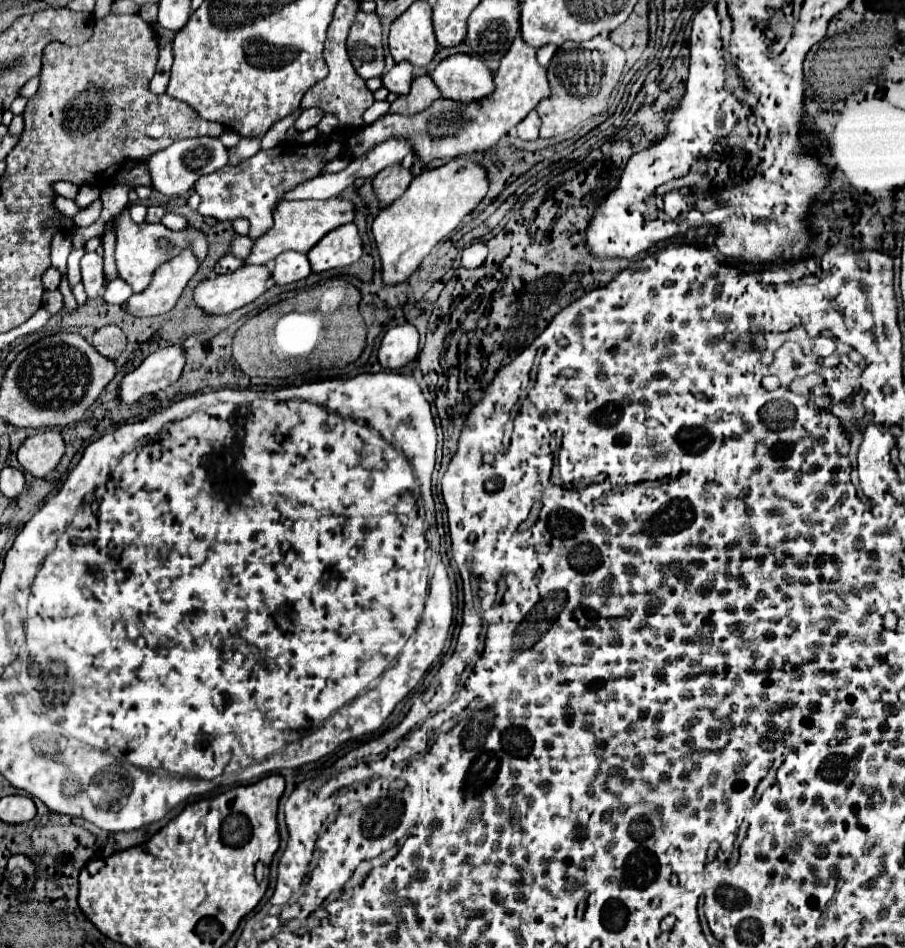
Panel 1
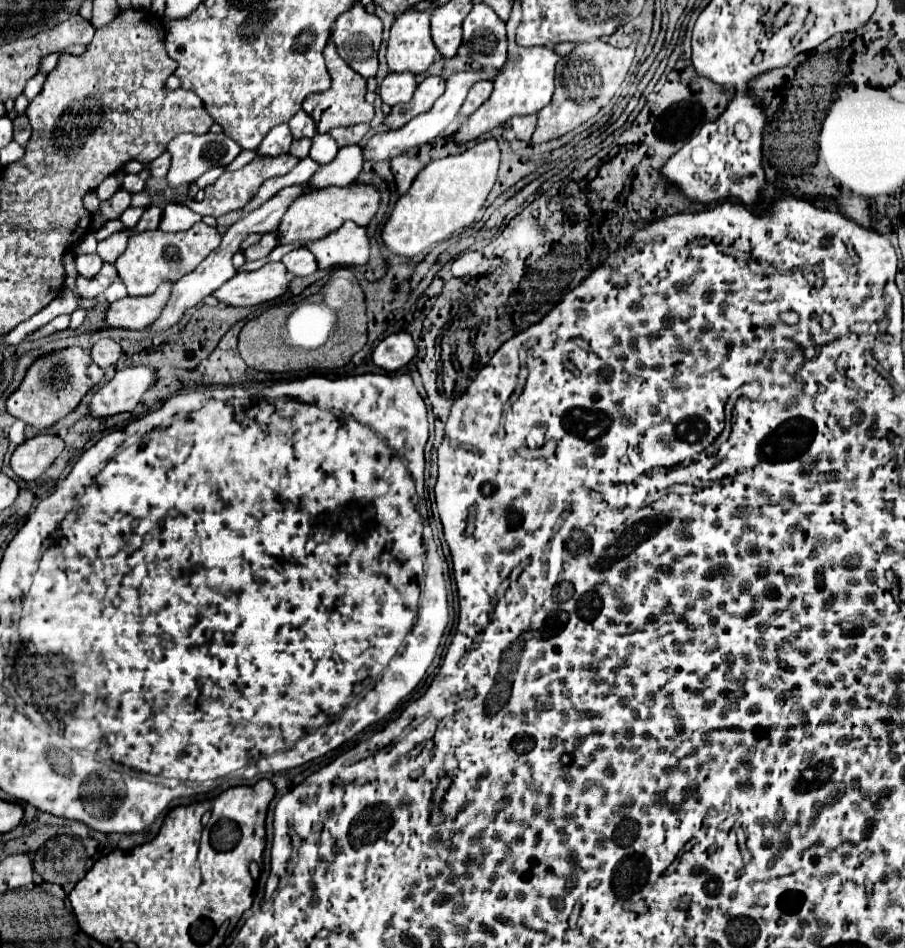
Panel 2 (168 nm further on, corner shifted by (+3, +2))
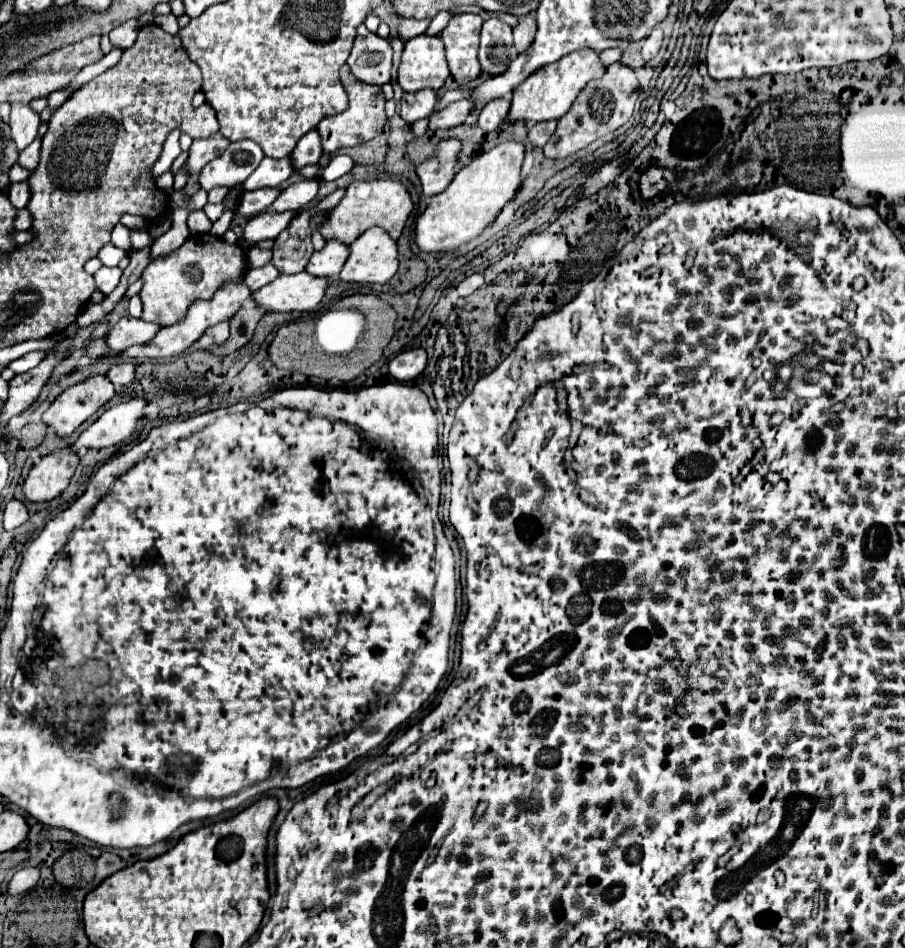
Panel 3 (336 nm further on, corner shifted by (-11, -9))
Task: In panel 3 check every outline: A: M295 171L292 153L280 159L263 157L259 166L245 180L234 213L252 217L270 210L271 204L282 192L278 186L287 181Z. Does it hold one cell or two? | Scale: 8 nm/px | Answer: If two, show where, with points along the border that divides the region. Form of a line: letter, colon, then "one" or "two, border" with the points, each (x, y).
A: two, border (277, 187), (265, 186), (243, 190)

